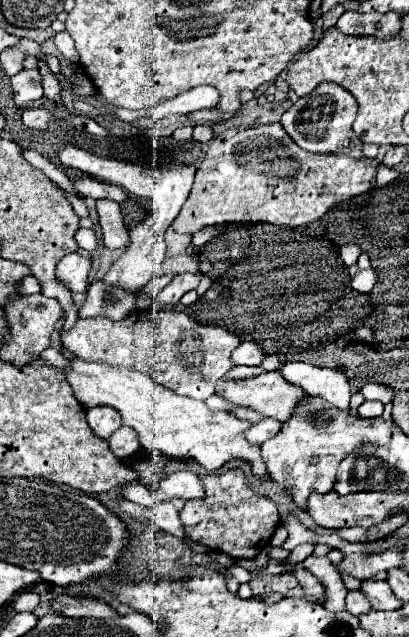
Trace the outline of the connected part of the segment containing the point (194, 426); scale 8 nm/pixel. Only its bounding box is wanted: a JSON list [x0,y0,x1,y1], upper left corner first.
[64,357,270,479]

